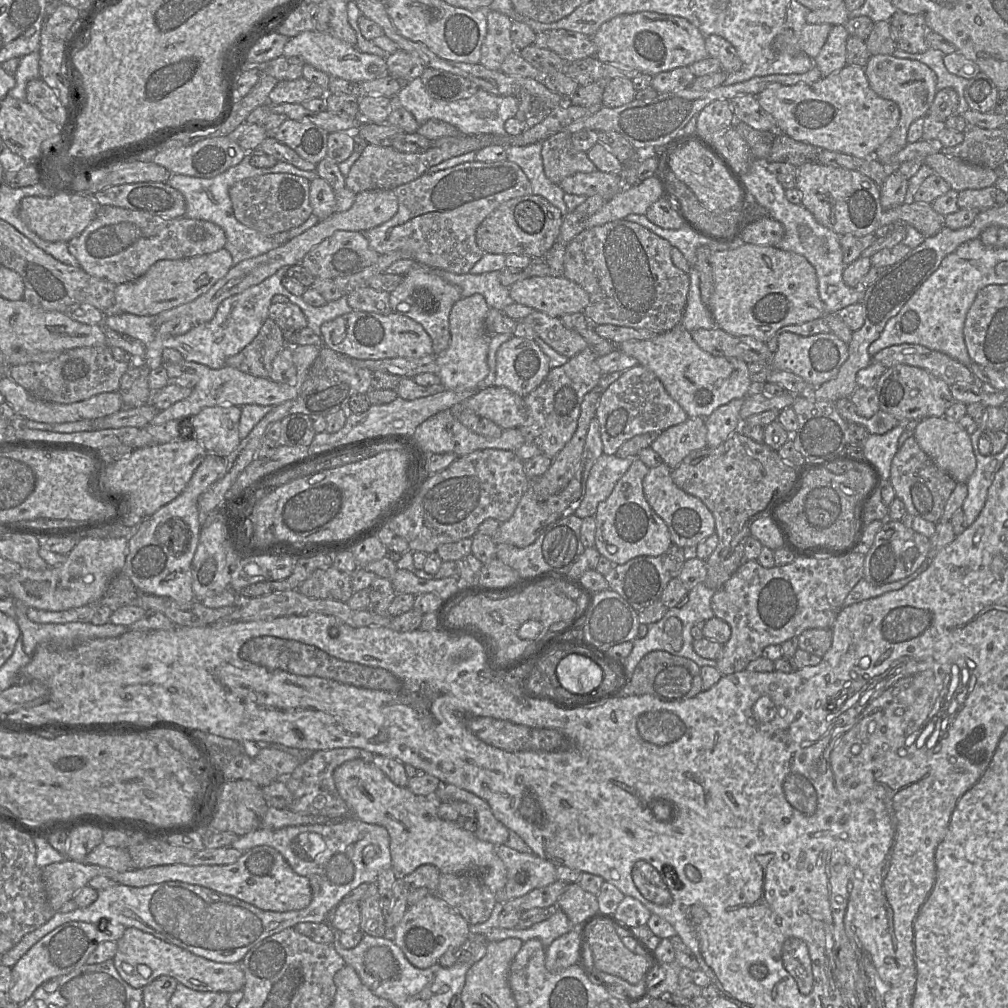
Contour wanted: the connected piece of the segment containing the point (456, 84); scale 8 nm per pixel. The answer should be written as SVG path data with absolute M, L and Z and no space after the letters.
M425 67L420 78L428 94L443 101L466 99L479 90L476 84L462 76L431 67Z

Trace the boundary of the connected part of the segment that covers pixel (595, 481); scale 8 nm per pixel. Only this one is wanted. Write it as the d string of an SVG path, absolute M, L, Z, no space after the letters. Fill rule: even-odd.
M602 454L590 470L584 497L575 511L581 519L595 516L598 504L612 493L618 480L628 471L636 458L619 458Z

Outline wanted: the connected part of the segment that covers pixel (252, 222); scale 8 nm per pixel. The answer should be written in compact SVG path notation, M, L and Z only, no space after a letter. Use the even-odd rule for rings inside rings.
M277 173L240 180L230 187L229 196L239 222L264 235L274 236L300 226L311 216L309 192L308 179L290 173Z

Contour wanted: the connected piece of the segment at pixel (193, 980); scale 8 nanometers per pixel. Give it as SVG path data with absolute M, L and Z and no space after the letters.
M127 927L117 941L117 951L112 960L122 979L134 988L143 988L164 975L200 992L232 993L243 989L245 985L241 963L221 963L206 959L134 927Z

